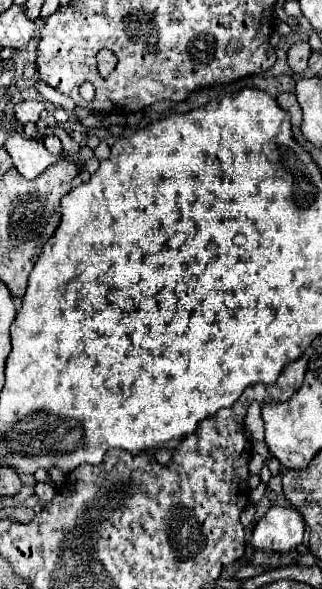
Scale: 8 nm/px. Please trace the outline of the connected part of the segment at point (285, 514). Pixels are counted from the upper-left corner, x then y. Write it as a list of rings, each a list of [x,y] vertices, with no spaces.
[[[273,507],[251,531],[249,547],[253,551],[271,551],[271,553],[295,551],[297,545],[301,545],[303,531],[305,523],[299,511]]]

